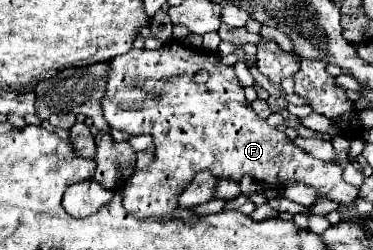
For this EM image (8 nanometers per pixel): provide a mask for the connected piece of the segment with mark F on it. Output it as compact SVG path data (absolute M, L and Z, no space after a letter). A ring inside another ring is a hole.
M169 41L161 49L131 49L125 55L113 57L107 63L107 87L101 99L101 109L105 121L119 131L127 131L129 135L149 133L153 137L153 147L157 161L143 171L135 171L129 179L129 185L123 189L123 207L135 215L137 219L149 217L165 217L177 209L177 193L185 183L193 179L193 173L201 169L209 169L217 179L233 179L239 181L243 175L253 177L255 181L263 181L269 185L287 185L301 181L305 185L315 187L317 197L327 197L337 203L351 203L357 197L357 187L347 185L343 181L343 169L329 161L319 161L299 149L283 131L269 127L265 119L261 119L251 105L245 101L243 85L235 77L233 67L225 67L215 53L199 51L183 47L179 41ZM205 69L209 73L209 81L197 85L193 77ZM155 91L165 91L161 101L153 99Z

